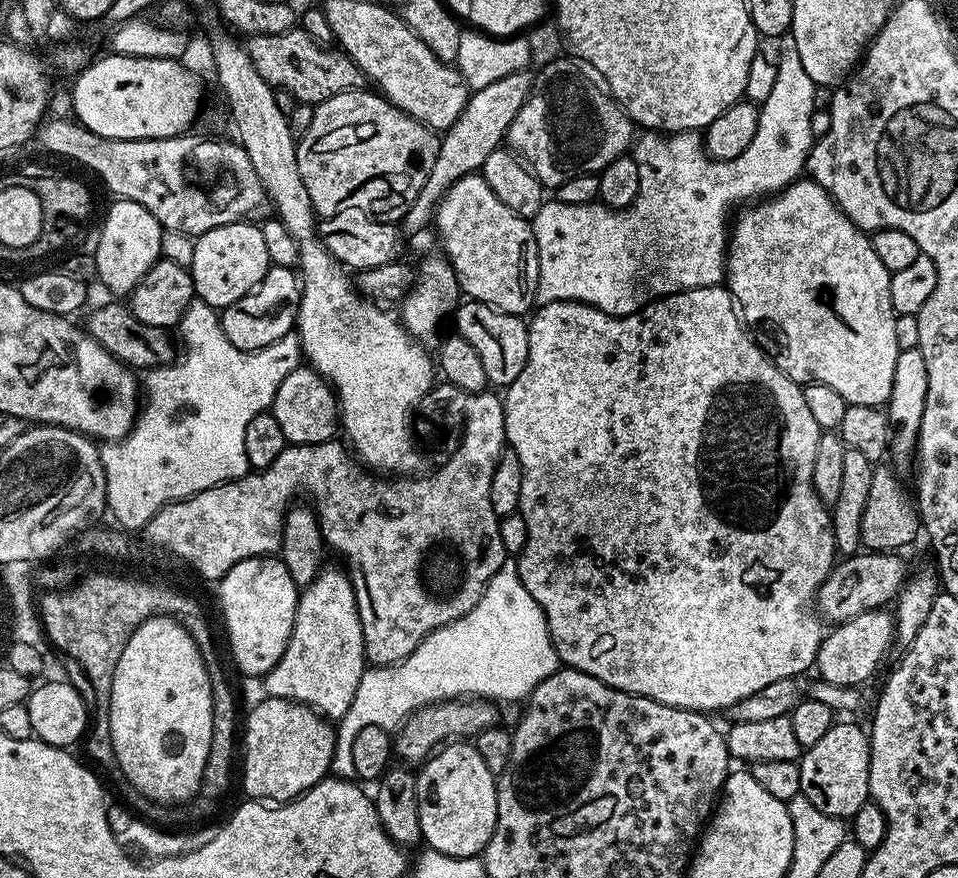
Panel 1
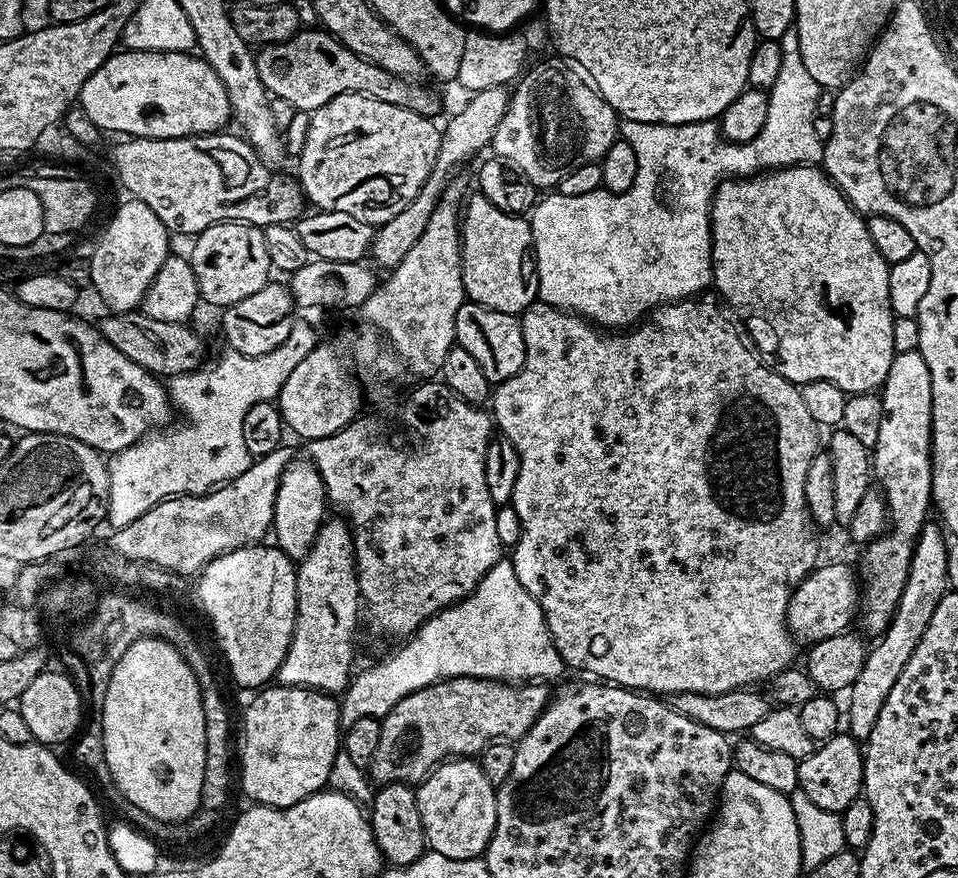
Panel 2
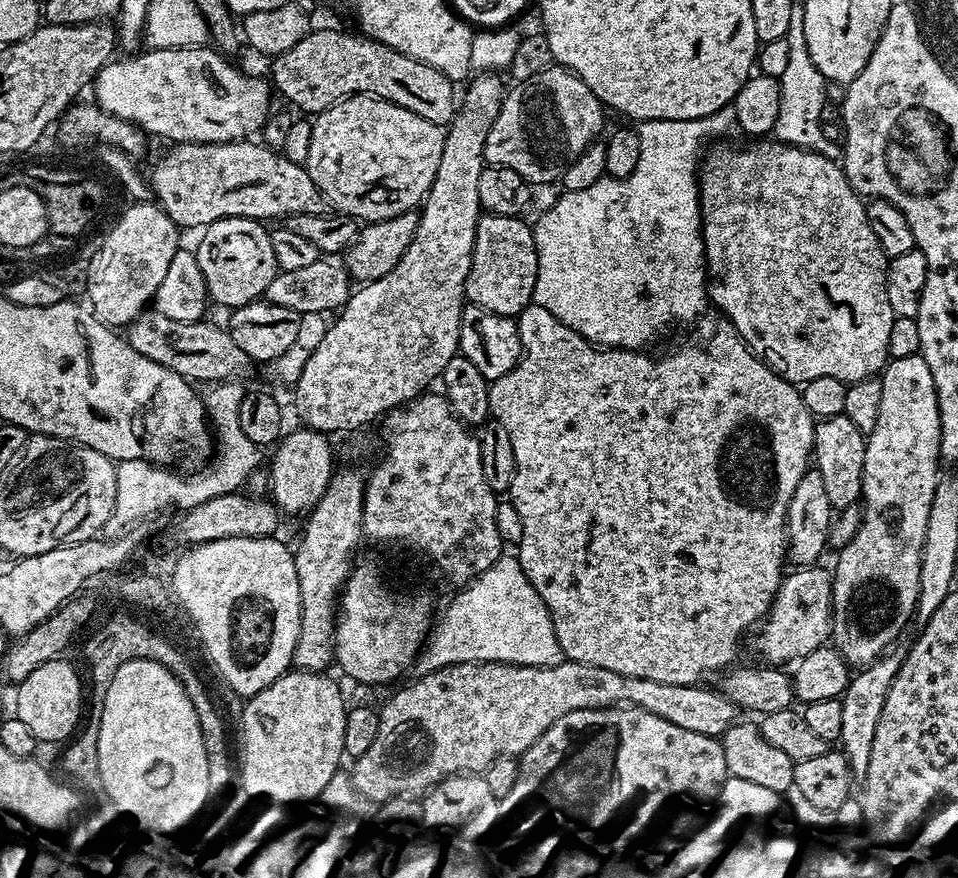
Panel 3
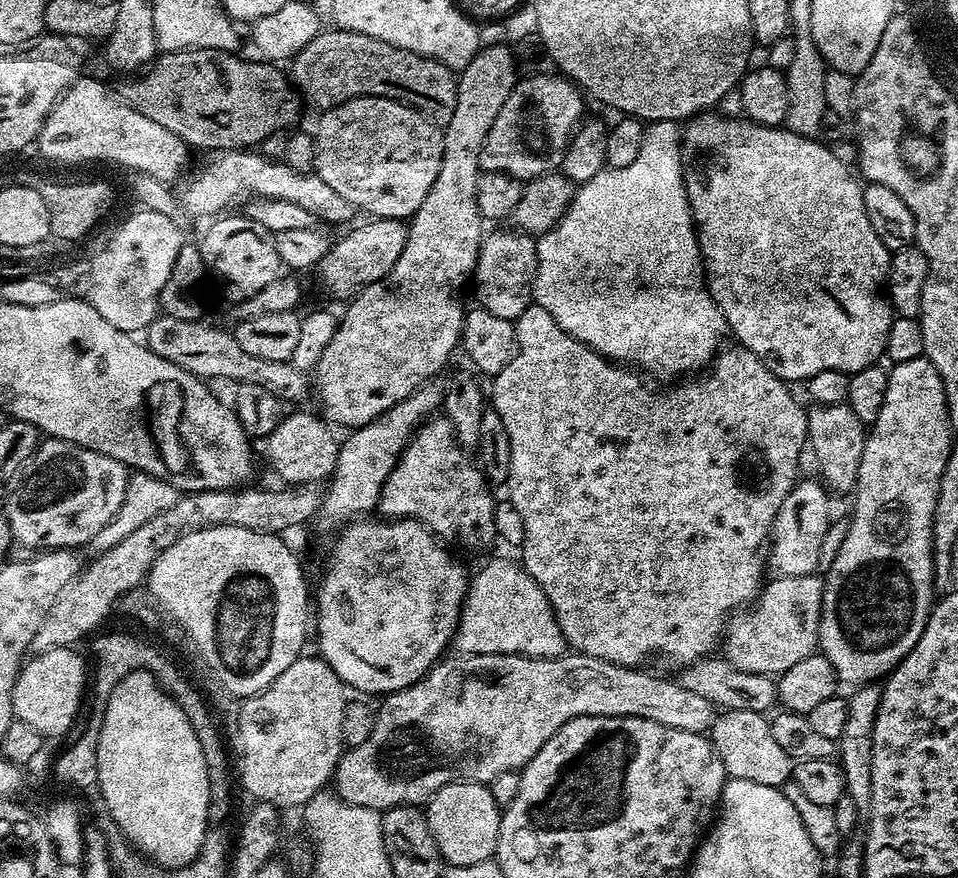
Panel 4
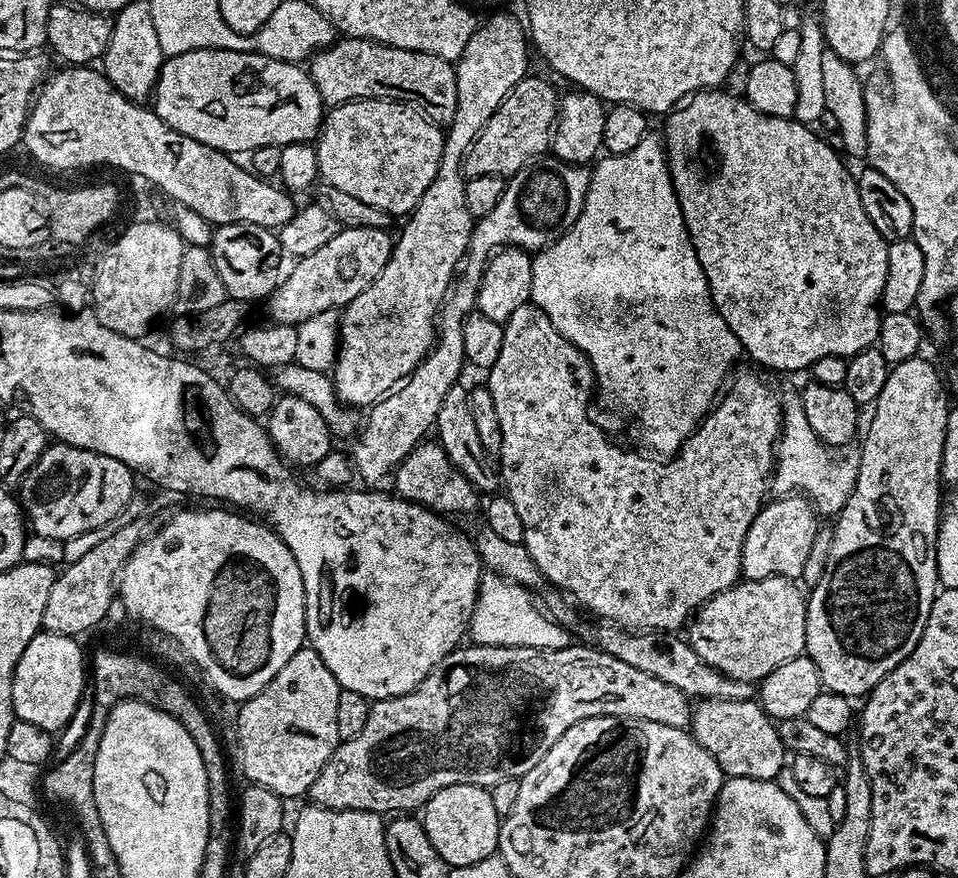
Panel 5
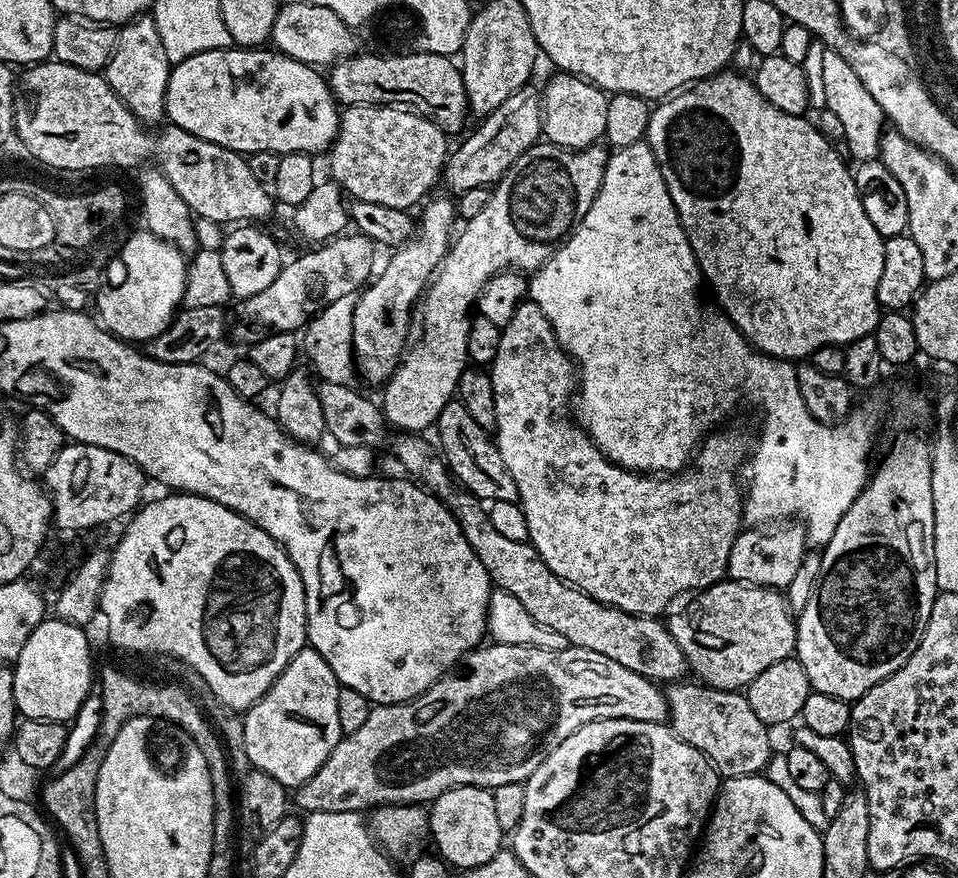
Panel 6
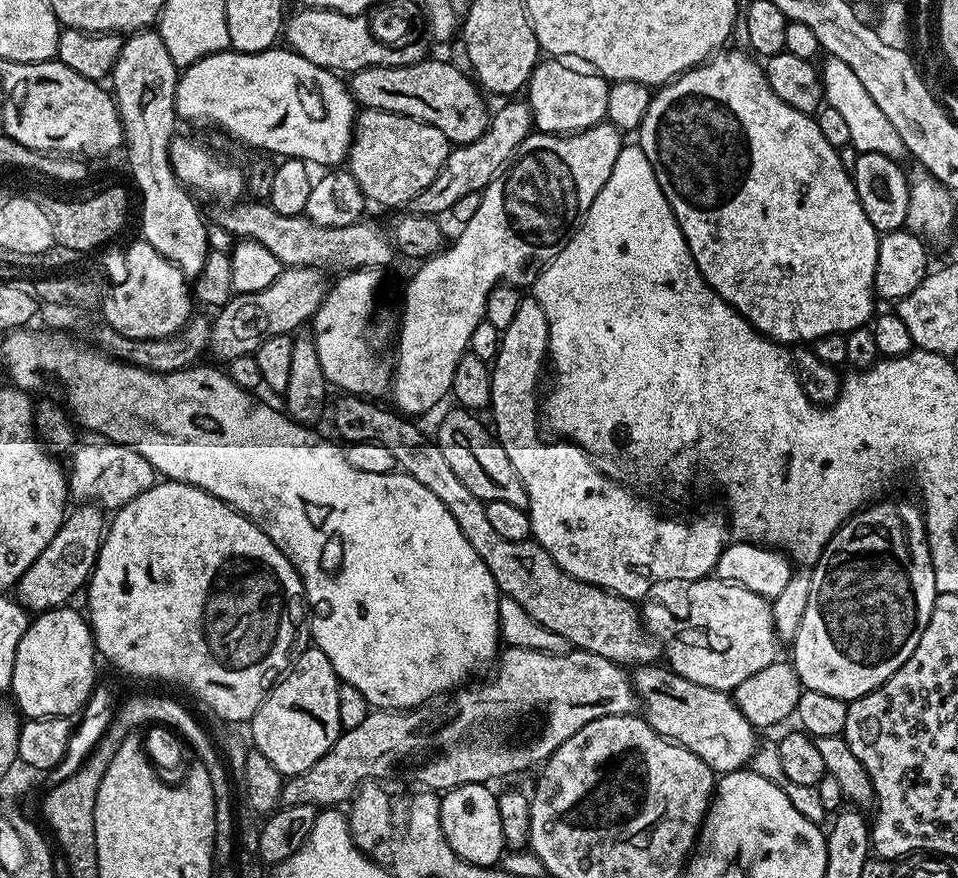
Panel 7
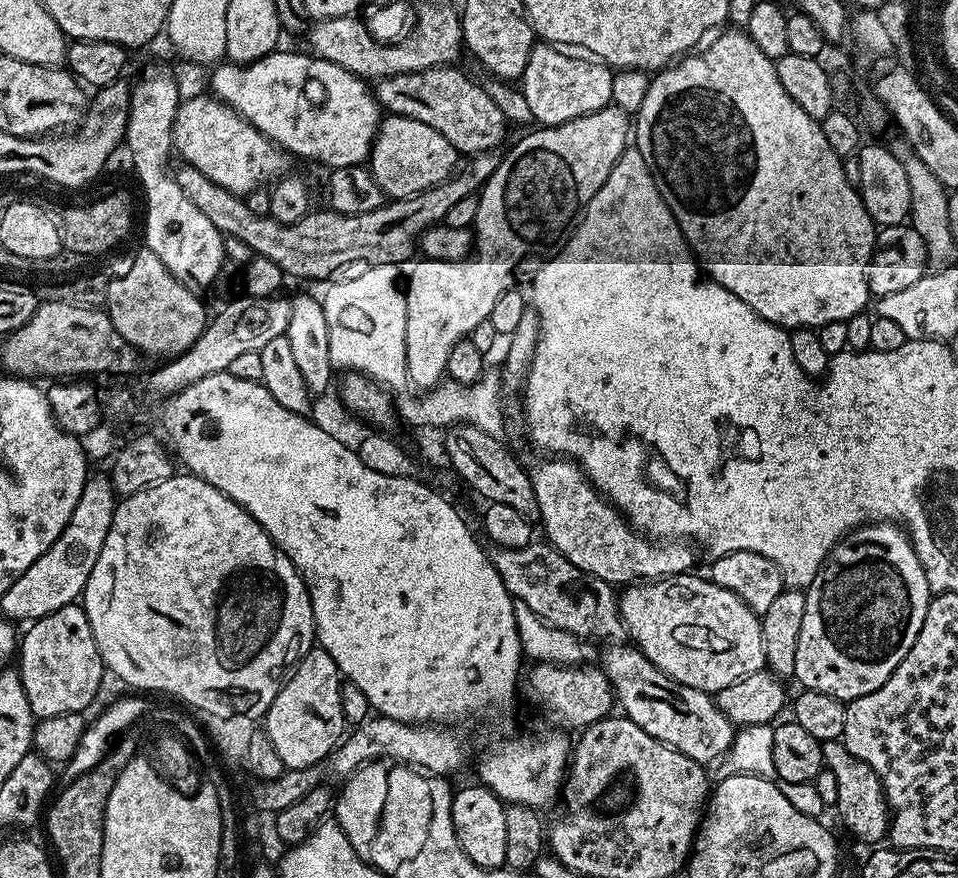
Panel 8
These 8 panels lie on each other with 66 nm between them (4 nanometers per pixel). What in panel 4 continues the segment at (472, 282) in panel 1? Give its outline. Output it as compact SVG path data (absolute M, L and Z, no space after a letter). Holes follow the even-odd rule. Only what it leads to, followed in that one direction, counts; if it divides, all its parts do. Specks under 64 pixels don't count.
M492 232L480 242L480 253L476 259L474 284L479 307L498 314L498 318L515 321L533 303L532 283L536 280L536 240L527 232Z

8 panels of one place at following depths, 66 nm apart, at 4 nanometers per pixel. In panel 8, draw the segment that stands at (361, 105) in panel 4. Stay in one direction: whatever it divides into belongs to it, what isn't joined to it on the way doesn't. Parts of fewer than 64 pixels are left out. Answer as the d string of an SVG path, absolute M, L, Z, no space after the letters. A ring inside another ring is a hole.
M385 115L372 143L370 171L384 192L393 200L406 200L408 197L426 190L430 186L447 180L458 167L458 153L434 126L418 122L405 116Z

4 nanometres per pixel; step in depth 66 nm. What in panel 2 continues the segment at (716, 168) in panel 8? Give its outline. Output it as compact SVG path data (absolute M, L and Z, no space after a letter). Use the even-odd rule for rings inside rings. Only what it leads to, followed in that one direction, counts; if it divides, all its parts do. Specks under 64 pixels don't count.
M793 164L790 168L774 168L751 174L743 178L721 179L712 196L712 284L721 301L737 317L761 320L772 335L774 367L791 384L802 385L815 380L834 382L843 392L876 392L883 389L886 374L890 374L890 362L896 355L894 350L894 313L890 306L888 269L890 265L878 254L874 238L870 238L868 221L853 208L842 194L840 187L824 173L823 167L810 164Z

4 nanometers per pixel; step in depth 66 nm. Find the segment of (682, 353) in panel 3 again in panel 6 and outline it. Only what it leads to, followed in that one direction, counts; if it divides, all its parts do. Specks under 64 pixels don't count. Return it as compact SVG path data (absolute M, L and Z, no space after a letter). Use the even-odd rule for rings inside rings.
M531 298L525 299L524 303L518 306L518 310L514 310L514 318L510 318L510 322L506 322L506 326L501 328L498 354L494 354L492 359L490 375L494 386L496 449L498 454L502 454L502 462L506 462L506 470L510 470L510 478L514 478L514 486L518 490L518 503L520 509L526 514L528 540L536 547L538 554L546 562L546 566L550 566L550 570L554 570L554 574L558 574L558 578L562 578L578 590L590 594L590 598L594 598L598 602L609 604L635 616L654 617L667 613L670 608L668 603L675 596L683 597L693 590L708 588L711 584L719 584L725 579L730 562L730 548L734 546L737 536L742 531L744 519L744 496L742 495L742 484L736 481L736 471L739 468L741 471L745 467L750 456L750 440L748 444L747 438L738 429L728 428L725 432L716 430L705 436L691 463L667 478L660 474L633 472L630 468L620 468L614 462L610 462L598 450L596 443L588 437L587 431L581 428L570 415L570 401L578 388L578 369L567 352L560 347L560 343L556 341L556 335L543 308L539 308Z

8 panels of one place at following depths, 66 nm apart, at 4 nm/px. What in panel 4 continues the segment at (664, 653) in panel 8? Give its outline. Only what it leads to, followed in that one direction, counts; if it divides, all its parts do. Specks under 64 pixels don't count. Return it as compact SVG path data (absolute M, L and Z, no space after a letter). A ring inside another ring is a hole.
M819 575L776 576L761 587L751 605L737 611L722 632L722 656L738 670L775 677L818 648L824 581Z

